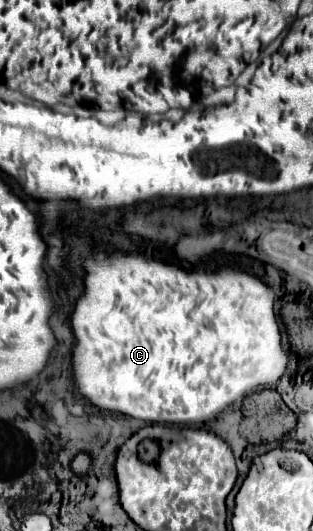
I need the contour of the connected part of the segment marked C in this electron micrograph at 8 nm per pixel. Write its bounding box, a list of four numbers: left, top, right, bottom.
[72,254,288,425]

